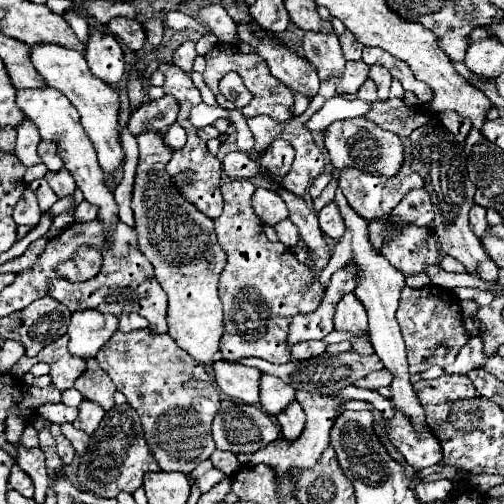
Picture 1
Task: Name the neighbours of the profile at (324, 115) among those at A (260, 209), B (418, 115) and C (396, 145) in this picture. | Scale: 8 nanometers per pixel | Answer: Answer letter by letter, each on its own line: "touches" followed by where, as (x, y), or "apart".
A: apart
B: touches (367, 100)
C: touches (345, 119)

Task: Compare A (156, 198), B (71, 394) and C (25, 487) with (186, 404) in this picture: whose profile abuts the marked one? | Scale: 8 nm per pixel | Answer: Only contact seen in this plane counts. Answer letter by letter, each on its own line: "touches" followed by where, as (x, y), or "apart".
A: touches (184, 350)
B: apart
C: apart

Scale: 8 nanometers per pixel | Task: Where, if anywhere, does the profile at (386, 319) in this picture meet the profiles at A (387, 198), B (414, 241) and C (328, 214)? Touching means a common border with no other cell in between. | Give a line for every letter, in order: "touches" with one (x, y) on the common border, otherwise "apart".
A: touches (350, 205)
B: touches (390, 263)
C: touches (342, 218)

